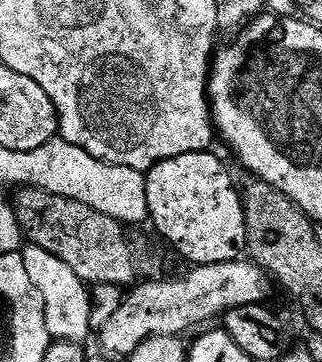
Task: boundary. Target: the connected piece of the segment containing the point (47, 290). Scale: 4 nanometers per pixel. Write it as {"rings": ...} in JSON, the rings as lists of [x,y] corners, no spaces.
{"rings":[[[32,244],[26,248],[22,250],[25,267],[33,287],[37,287],[45,303],[45,324],[49,326],[49,335],[55,341],[86,342],[86,337],[93,333],[90,325],[92,290],[68,265],[61,263],[57,255],[49,255],[49,251]]]}

